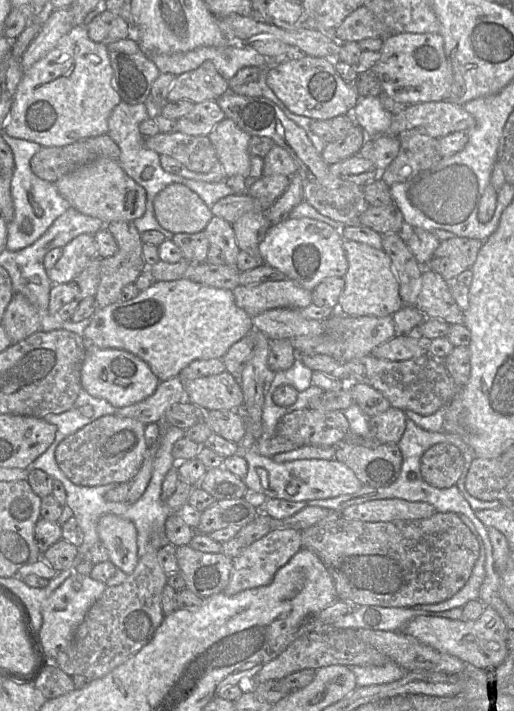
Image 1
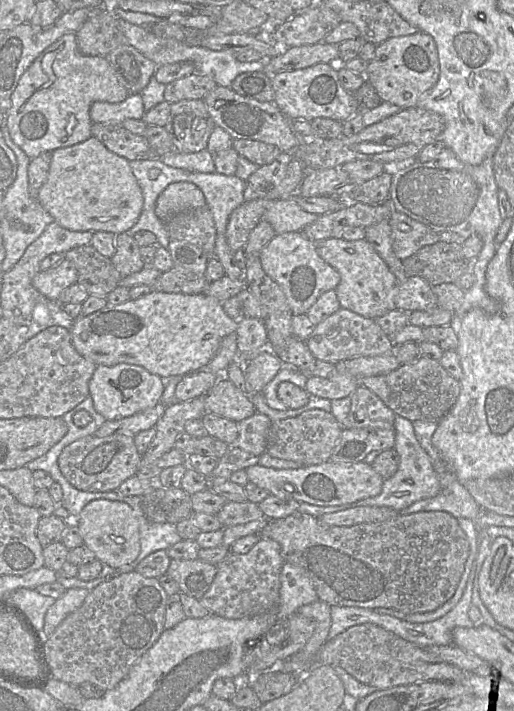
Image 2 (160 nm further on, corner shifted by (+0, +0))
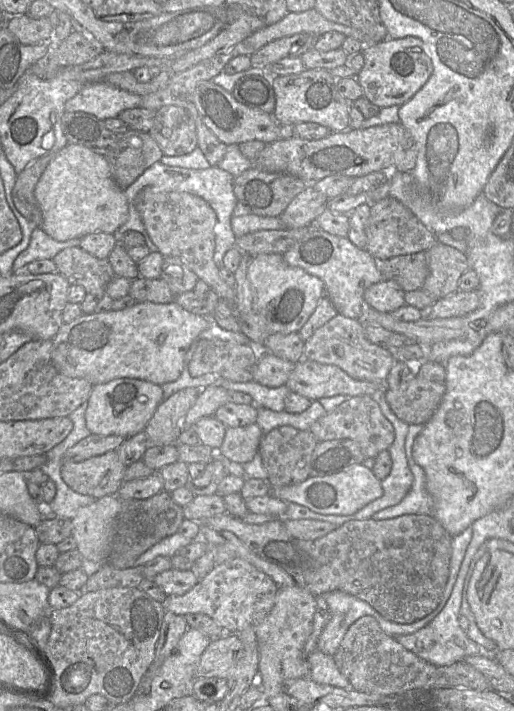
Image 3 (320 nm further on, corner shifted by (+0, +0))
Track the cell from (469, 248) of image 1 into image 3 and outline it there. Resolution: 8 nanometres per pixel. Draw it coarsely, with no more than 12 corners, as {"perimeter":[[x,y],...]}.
{"perimeter":[[426,251],[377,260],[383,280],[407,292],[429,273]]}

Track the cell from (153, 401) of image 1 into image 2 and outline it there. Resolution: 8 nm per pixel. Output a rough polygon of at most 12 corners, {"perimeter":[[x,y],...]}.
{"perimeter":[[160,402],[132,416],[106,421],[94,435],[135,436],[155,427]]}

